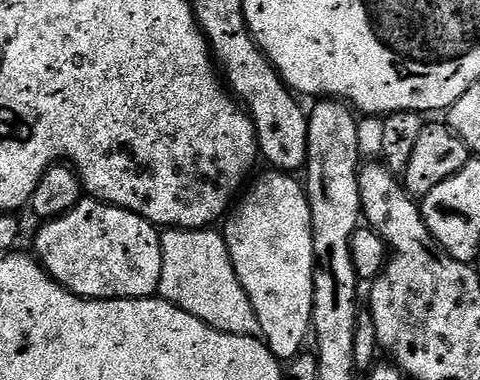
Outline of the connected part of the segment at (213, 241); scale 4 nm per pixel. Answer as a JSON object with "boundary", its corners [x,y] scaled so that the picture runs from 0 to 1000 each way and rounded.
{"boundary":[[[450,603],[354,605],[335,616],[335,661],[340,663],[340,716],[335,718],[333,782],[377,816],[398,821],[440,863],[475,879],[504,879],[525,889],[542,882],[540,832],[523,811],[498,726],[481,695],[473,663],[467,613]]]}

